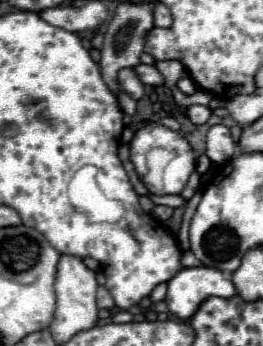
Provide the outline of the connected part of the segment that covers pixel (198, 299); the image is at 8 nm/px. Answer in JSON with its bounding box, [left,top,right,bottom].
[166,266,236,320]

